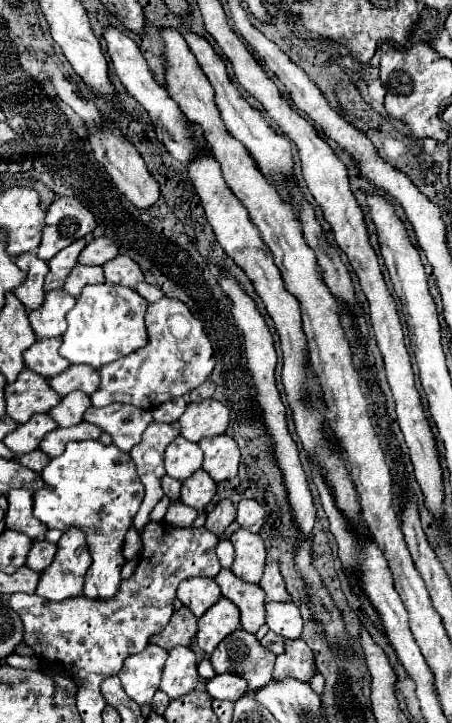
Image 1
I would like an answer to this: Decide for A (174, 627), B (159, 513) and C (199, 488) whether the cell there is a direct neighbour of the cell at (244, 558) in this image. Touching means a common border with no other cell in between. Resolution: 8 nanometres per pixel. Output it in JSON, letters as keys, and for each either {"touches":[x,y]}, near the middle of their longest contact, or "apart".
{"A":"apart","B":"apart","C":"apart"}

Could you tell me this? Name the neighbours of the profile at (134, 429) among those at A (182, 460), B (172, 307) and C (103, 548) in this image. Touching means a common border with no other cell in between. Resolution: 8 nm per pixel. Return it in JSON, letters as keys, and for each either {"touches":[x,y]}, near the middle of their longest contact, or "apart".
{"A":"apart","B":{"touches":[122,403]},"C":{"touches":[120,449]}}

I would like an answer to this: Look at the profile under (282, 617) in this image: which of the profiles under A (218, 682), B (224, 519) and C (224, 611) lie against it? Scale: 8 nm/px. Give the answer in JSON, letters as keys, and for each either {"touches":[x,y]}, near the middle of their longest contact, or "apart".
{"A":"apart","B":"apart","C":"apart"}

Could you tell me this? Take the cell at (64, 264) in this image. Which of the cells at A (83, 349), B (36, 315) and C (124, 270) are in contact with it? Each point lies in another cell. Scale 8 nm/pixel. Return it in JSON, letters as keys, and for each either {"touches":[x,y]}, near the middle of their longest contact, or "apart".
{"A":"apart","B":{"touches":[54,289]},"C":"apart"}

